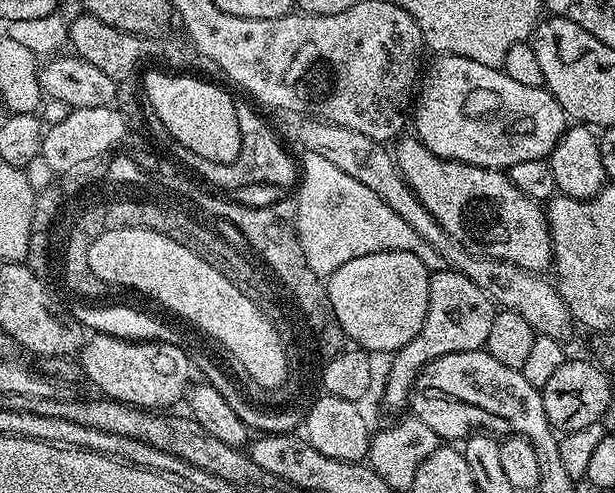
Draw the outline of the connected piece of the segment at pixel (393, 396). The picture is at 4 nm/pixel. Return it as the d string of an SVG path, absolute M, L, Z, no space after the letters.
M446 270L430 275L427 318L423 318L423 330L419 330L419 334L390 359L393 361L389 364L389 377L385 380L385 404L391 411L400 413L400 408L410 403L413 383L427 366L427 362L443 354L462 351L461 315L465 312L465 288L467 289L467 281L461 272Z

